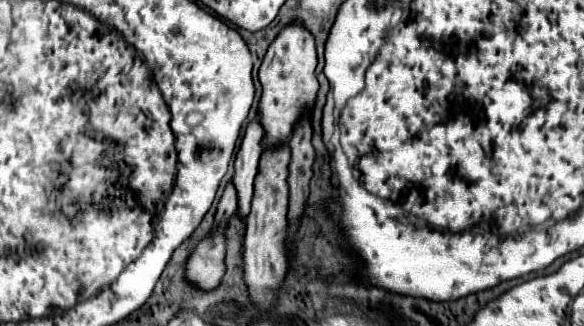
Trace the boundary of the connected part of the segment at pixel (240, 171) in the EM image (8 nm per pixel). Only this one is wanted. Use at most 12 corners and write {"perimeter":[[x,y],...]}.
{"perimeter":[[255,118],[235,158],[233,186],[247,220],[257,176],[263,128]]}

